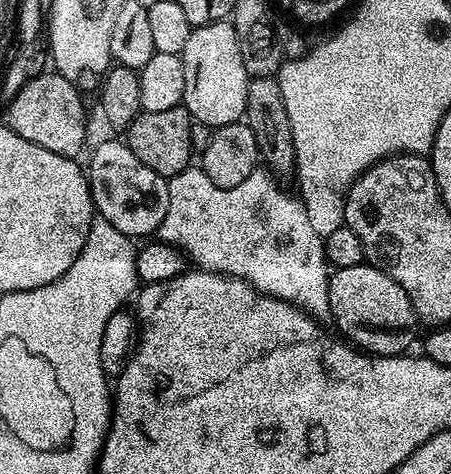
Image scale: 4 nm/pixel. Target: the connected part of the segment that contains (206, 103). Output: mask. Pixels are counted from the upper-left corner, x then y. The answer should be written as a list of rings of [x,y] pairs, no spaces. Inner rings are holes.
[[[230,22],[207,23],[204,27],[194,28],[182,56],[185,65],[185,93],[182,106],[187,108],[192,120],[204,123],[206,127],[212,129],[240,122],[247,110],[249,76],[245,61],[242,60],[241,45],[237,41],[237,33],[231,28]]]

